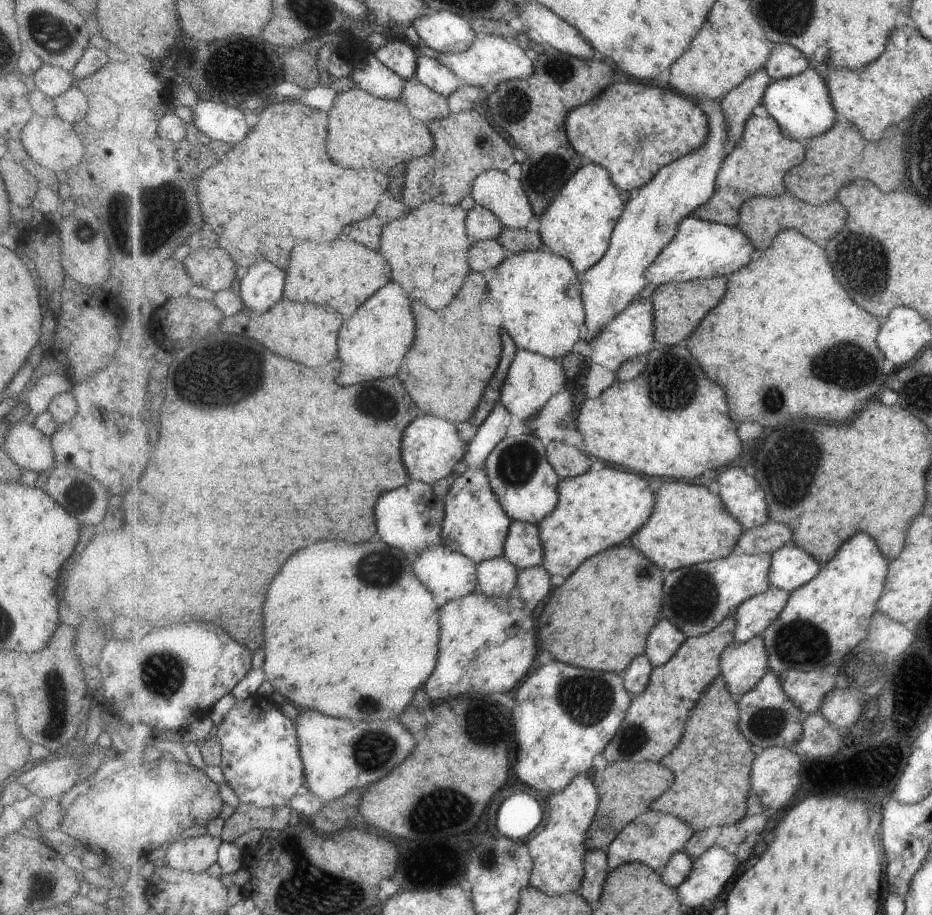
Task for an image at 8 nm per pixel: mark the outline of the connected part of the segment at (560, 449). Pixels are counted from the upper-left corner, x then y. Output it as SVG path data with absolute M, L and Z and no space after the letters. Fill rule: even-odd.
M551 441L546 446L546 453L561 479L582 475L593 466L589 455L565 442Z

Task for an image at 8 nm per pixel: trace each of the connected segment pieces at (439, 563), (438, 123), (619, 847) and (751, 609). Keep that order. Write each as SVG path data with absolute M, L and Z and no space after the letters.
M443 544L429 547L422 553L415 553L414 556L413 564L416 575L437 597L439 605L463 598L479 589L478 563L462 552L457 552L455 549Z
M475 109L451 113L444 119L428 122L436 147L427 156L405 164L403 200L412 208L435 201L458 205L474 191L474 180L484 172L509 170L515 162L515 148L501 136L501 130Z
M649 809L630 822L610 844L607 850L609 866L612 870L626 864L643 863L661 872L673 856L685 850L696 832L681 817Z
M771 585L767 592L747 599L736 614L738 627L734 634L735 640L744 643L765 632L782 614L790 602L790 596L789 591Z

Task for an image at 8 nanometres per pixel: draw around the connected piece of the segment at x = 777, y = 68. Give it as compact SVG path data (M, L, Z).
M776 43L766 70L773 80L797 76L811 67L807 55L789 43Z

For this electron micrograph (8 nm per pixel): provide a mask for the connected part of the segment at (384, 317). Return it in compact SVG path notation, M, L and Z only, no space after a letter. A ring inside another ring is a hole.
M399 282L386 284L375 296L371 296L367 304L363 304L363 308L359 308L359 312L355 312L353 318L347 320L347 324L343 324L343 372L339 382L343 386L353 386L367 380L395 376L413 346L415 332L417 322L411 310L409 292Z

